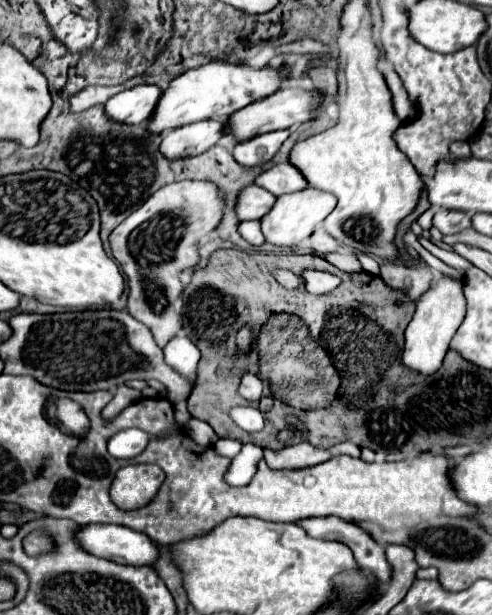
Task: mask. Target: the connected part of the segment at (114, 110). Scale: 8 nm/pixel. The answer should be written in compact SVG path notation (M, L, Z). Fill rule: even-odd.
M136 86L126 92L116 94L104 106L104 114L108 120L116 124L142 124L148 116L152 116L152 108L160 98L158 86Z

